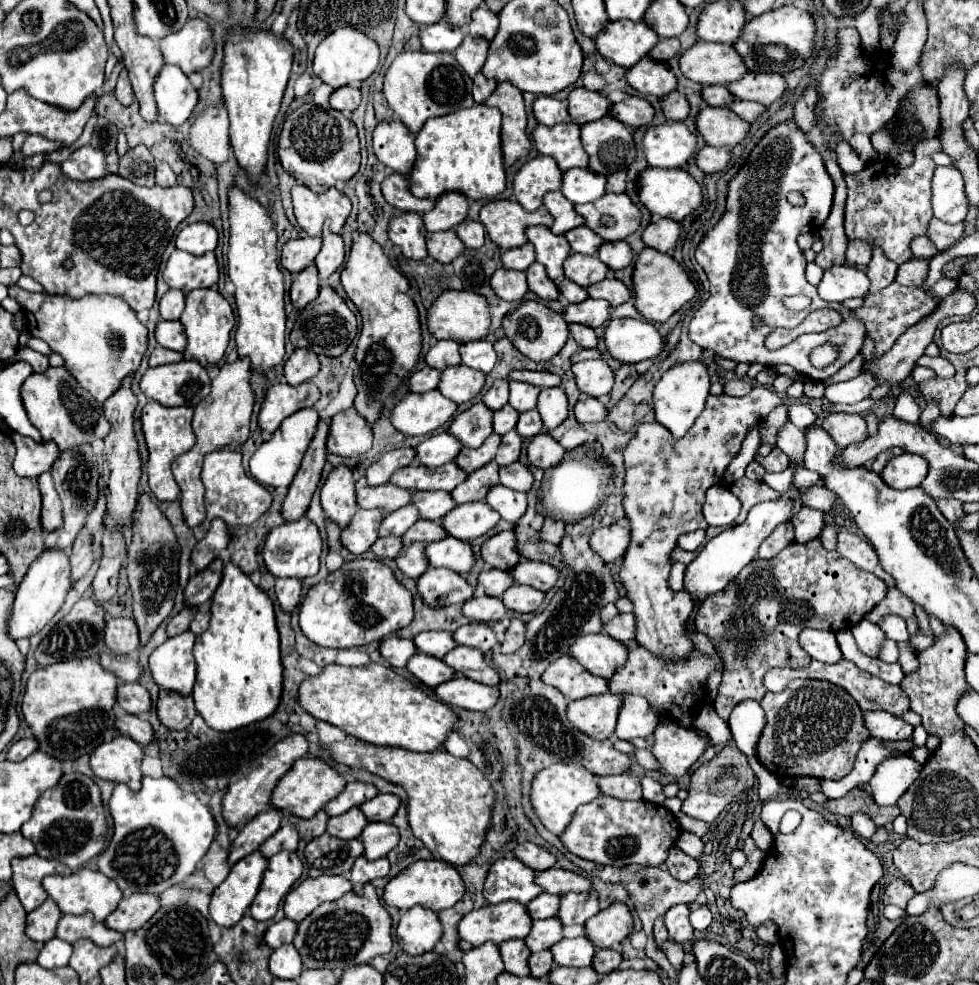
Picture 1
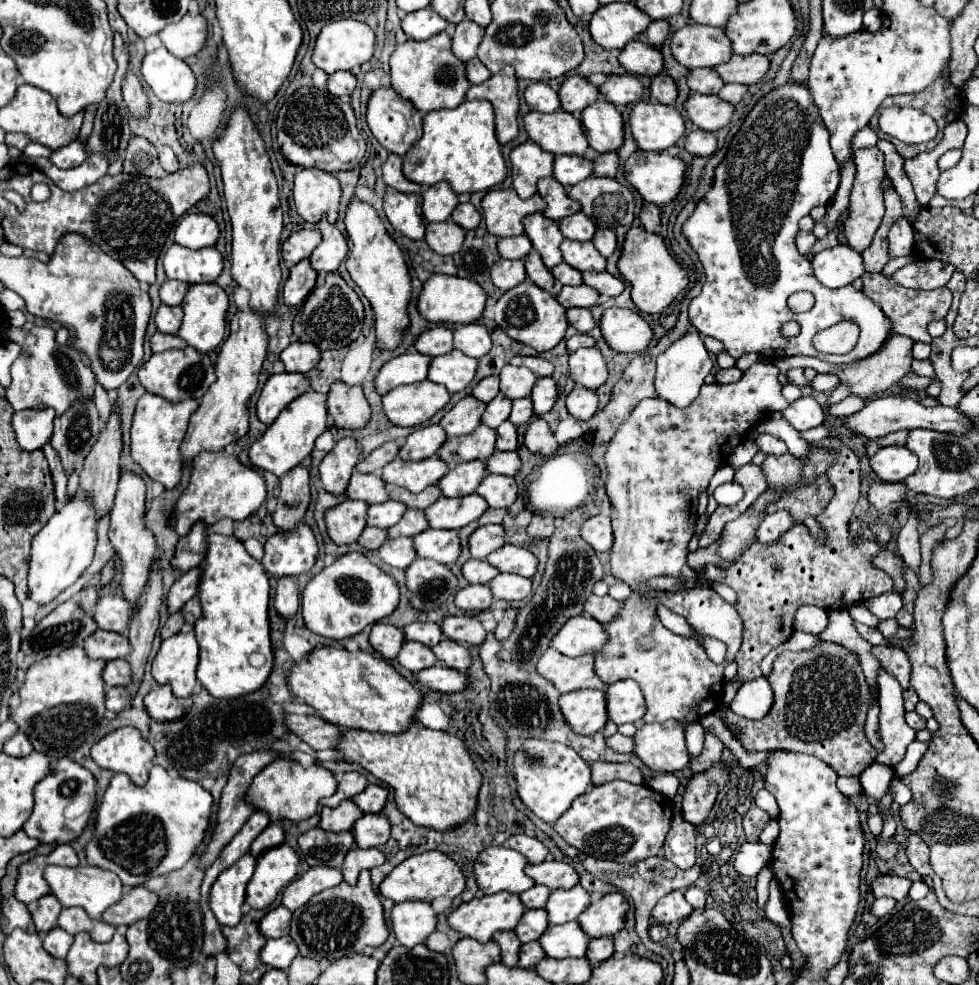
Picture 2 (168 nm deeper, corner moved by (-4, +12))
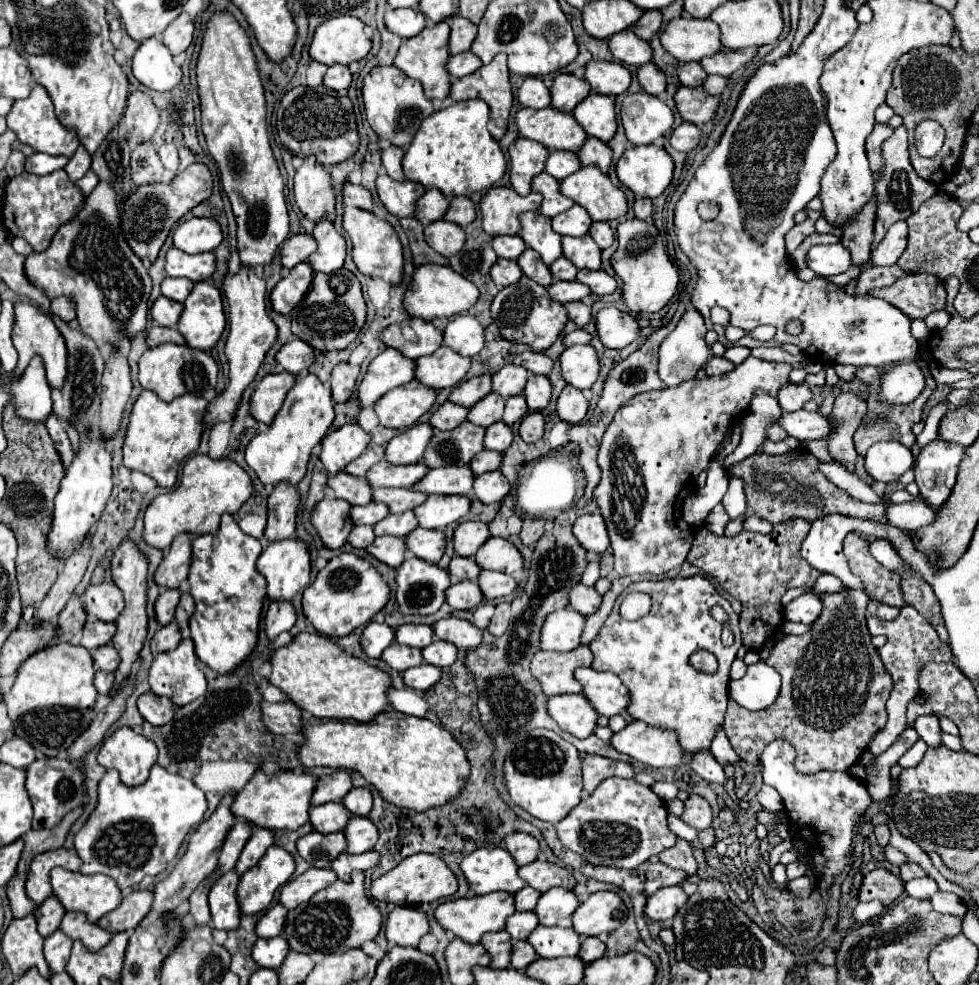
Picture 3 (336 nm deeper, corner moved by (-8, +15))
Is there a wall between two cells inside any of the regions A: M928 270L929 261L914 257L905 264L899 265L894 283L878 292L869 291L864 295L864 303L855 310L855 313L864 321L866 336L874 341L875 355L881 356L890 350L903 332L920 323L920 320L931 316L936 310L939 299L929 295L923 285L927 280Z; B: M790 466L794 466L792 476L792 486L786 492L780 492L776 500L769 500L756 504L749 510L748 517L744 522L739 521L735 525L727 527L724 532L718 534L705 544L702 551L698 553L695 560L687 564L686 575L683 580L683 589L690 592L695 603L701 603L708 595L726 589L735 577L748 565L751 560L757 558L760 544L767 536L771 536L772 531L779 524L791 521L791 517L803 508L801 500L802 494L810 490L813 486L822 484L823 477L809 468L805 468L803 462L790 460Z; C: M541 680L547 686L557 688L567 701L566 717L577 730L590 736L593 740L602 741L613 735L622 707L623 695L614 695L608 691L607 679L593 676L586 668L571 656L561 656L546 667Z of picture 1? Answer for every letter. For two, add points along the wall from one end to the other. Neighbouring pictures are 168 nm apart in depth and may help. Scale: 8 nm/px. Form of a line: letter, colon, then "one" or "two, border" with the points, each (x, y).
A: two, border (895, 282), (897, 281), (903, 285), (923, 287)
B: one
C: two, border (608, 691), (587, 696), (567, 701)

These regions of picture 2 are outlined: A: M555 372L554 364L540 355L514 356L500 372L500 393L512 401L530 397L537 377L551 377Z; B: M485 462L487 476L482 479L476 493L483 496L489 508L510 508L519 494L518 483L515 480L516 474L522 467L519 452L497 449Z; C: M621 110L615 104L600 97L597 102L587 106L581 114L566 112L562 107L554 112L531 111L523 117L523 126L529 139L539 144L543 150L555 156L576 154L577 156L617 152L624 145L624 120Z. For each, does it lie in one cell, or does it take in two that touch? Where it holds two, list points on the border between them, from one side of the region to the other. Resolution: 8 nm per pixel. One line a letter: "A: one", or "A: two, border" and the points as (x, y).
A: two, border (509, 364), (524, 365), (537, 376)
B: two, border (487, 473), (493, 472), (514, 477)
C: two, border (579, 115), (578, 118), (581, 121), (581, 128), (590, 152)

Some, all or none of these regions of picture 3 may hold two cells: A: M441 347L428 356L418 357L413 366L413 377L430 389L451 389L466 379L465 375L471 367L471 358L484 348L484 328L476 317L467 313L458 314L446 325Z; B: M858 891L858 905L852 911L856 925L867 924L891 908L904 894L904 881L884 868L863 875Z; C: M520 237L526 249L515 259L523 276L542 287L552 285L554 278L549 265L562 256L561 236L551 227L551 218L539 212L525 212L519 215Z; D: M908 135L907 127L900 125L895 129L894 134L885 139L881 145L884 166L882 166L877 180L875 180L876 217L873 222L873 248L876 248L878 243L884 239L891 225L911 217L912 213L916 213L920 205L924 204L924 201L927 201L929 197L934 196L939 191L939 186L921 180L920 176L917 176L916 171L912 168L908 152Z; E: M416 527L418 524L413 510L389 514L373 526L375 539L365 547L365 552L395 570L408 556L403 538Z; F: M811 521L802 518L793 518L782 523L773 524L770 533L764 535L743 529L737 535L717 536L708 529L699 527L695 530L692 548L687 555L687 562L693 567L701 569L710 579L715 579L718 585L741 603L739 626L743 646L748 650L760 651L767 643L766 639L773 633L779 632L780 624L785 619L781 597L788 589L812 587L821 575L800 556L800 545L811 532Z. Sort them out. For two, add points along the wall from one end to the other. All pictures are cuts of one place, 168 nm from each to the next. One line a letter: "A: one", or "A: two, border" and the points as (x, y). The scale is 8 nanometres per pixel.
A: two, border (443, 344), (455, 352), (471, 357)
B: two, border (860, 902), (875, 899), (885, 907)
C: two, border (526, 248), (533, 248), (548, 266)
D: one
E: two, border (375, 536), (392, 534), (402, 538)
F: one

